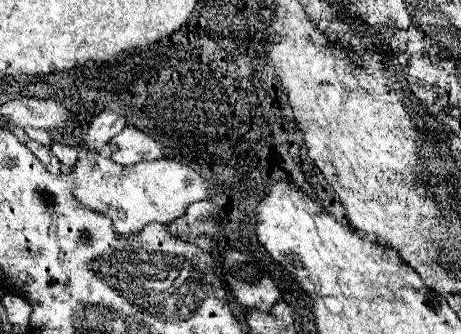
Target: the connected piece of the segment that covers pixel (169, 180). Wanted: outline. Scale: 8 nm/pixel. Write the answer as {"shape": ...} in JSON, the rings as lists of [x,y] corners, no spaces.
{"shape":[[[87,151],[77,159],[71,173],[77,181],[77,189],[73,191],[75,199],[93,211],[109,215],[115,231],[121,235],[141,231],[147,223],[169,225],[185,215],[191,203],[211,197],[211,187],[203,175],[165,157],[157,161],[141,161],[137,165],[117,165],[101,153]]]}

